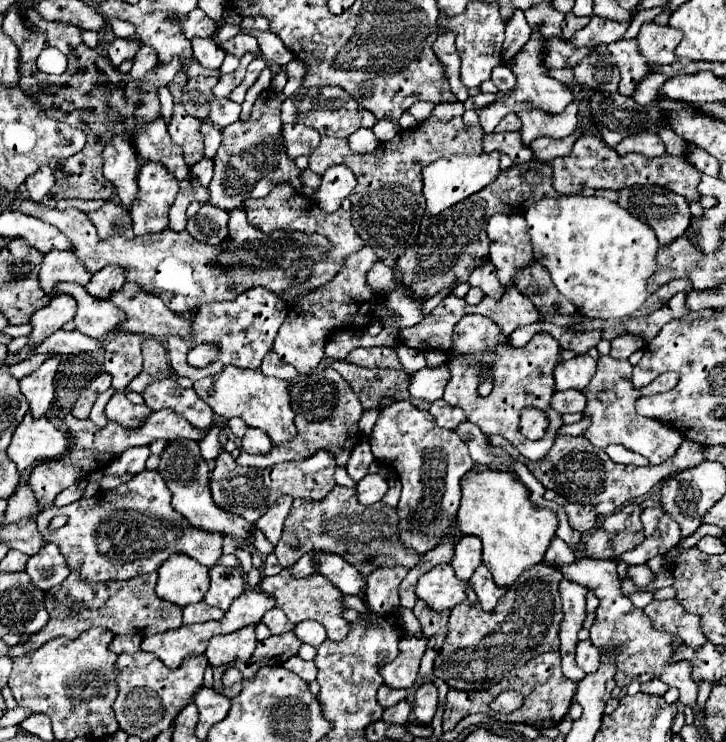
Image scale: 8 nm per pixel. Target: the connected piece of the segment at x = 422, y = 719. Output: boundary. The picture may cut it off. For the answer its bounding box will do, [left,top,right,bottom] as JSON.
[414,682,438,726]

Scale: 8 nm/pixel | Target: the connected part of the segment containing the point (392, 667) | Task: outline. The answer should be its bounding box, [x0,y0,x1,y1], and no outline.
[380,638,426,688]

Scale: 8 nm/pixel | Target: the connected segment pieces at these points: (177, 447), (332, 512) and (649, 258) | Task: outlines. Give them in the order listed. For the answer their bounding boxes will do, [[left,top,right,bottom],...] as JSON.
[[158,440,252,546],[274,486,420,568],[524,196,660,320]]

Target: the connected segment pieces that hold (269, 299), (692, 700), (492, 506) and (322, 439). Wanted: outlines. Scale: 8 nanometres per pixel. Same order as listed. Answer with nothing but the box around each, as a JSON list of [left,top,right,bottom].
[[166,288,288,380],[558,558,698,710],[456,470,558,586],[236,364,364,468]]

